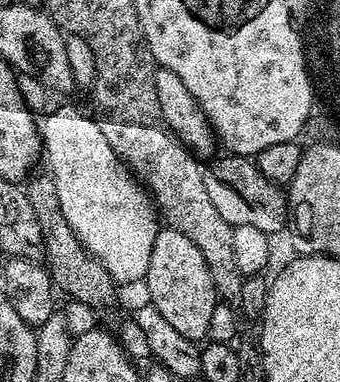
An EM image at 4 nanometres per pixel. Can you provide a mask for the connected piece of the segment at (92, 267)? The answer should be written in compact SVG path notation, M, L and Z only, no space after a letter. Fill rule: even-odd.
M48 175L35 177L33 176L27 182L26 192L28 202L34 207L34 215L42 227L44 236L42 253L45 258L48 256L46 265L51 272L53 286L59 292L61 289L66 295L65 298L88 304L95 311L110 308L118 290L111 275L107 273L104 264L88 252L87 247L80 242L78 235L71 229L70 223L66 221L52 177Z

